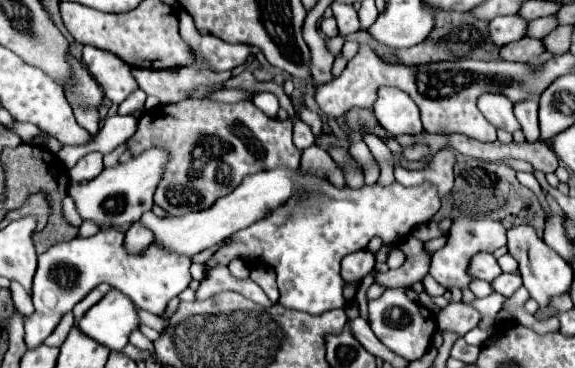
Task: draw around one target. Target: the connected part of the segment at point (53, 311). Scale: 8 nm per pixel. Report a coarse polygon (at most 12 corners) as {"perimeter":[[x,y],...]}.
{"perimeter":[[105,228],[39,256],[33,350],[93,288],[157,316],[189,286],[191,260],[123,250]]}

